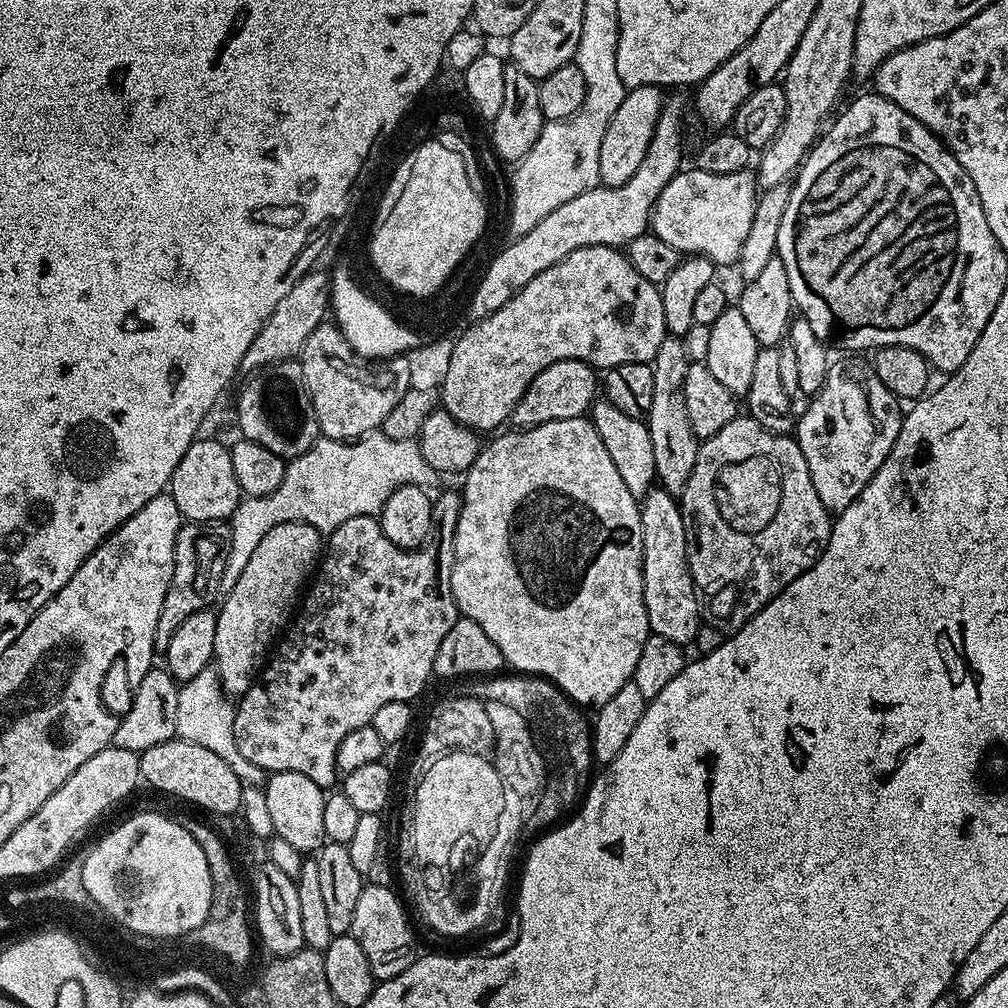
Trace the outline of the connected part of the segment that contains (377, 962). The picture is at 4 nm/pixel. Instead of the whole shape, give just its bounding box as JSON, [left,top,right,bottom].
[350,883,414,981]

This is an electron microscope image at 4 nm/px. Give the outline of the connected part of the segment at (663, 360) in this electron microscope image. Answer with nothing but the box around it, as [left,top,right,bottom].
[647,335,700,497]

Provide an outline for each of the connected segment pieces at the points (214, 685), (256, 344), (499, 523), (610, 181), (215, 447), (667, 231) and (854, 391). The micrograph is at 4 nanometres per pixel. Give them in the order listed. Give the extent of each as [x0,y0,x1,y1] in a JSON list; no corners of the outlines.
[[177,666,267,787],[240,270,329,370],[450,418,650,710],[598,84,666,188],[170,440,242,524],[651,166,758,266],[794,360,902,514]]

